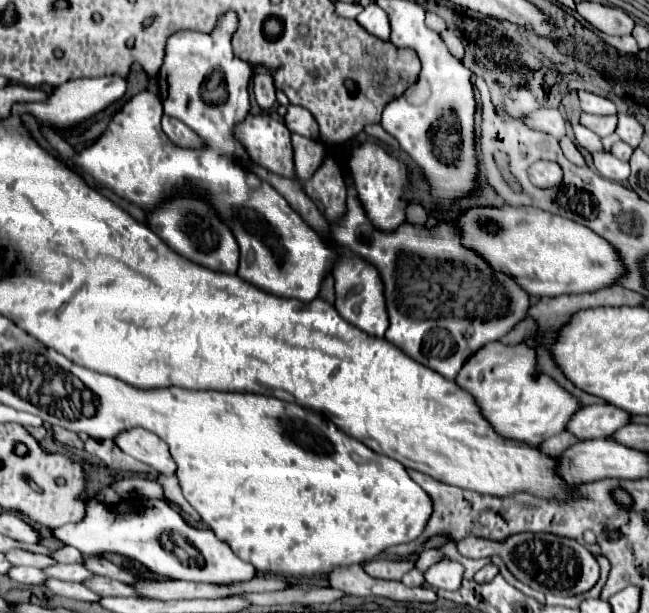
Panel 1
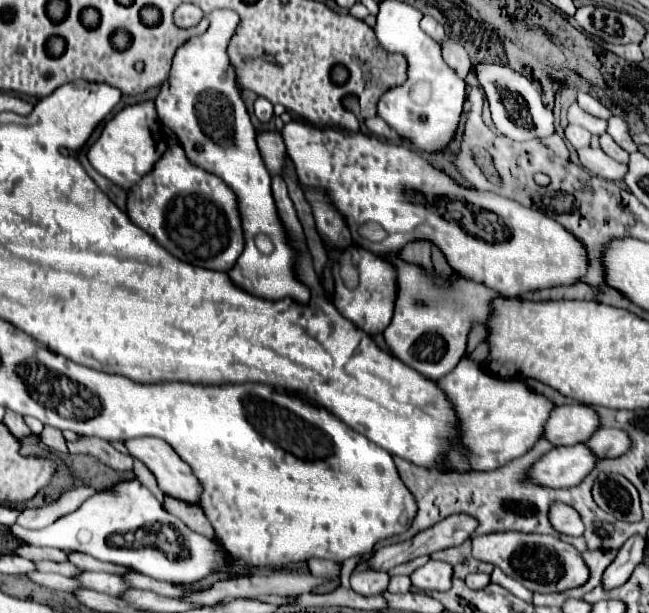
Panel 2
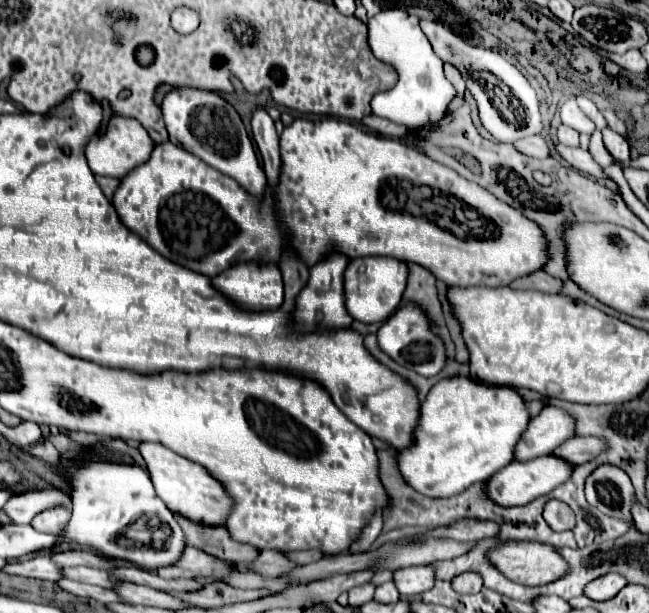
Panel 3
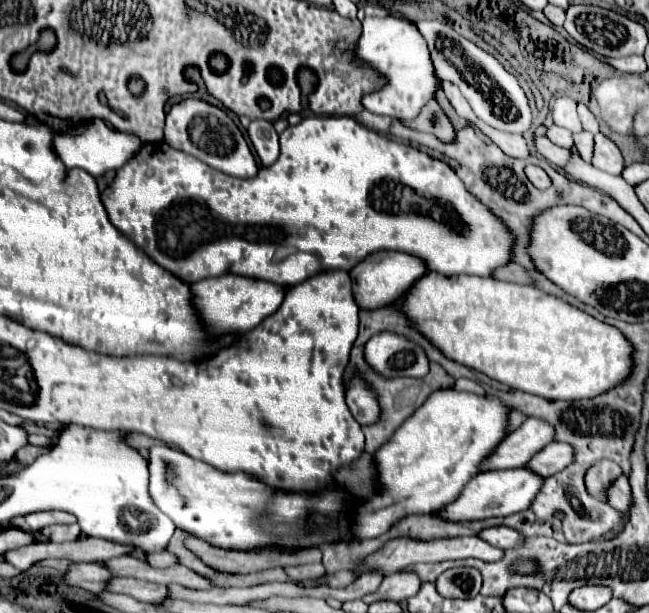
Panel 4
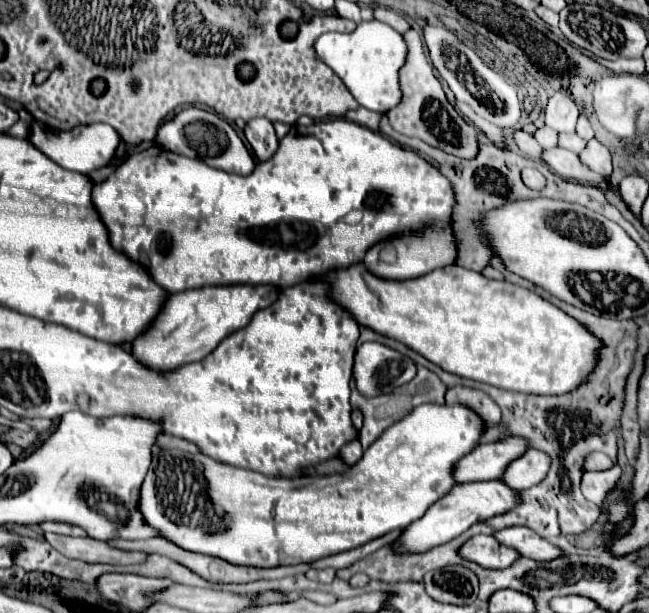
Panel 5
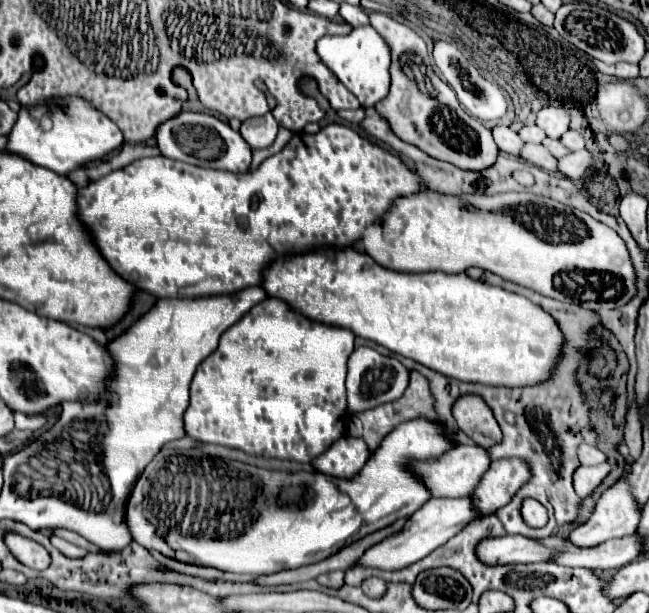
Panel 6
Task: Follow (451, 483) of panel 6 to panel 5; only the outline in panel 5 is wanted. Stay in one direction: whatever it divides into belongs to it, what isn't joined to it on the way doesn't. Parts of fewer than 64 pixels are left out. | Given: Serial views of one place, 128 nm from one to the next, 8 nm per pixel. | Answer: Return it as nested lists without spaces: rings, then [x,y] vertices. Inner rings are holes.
[[[512,436],[492,444],[480,444],[474,452],[466,454],[454,470],[456,482],[478,482],[478,480],[496,480],[502,478],[508,464],[520,458],[530,448],[528,440]]]

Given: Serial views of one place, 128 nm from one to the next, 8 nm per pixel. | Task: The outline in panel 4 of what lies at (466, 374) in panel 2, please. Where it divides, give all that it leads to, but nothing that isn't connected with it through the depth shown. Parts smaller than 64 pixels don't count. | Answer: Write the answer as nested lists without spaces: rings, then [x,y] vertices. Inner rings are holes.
[[[454,388],[432,392],[410,420],[394,432],[392,440],[376,452],[380,492],[366,498],[358,512],[352,514],[352,538],[376,538],[404,516],[438,512],[452,504],[464,490],[464,484],[482,472],[482,462],[504,440],[510,412],[492,394],[478,396]]]

